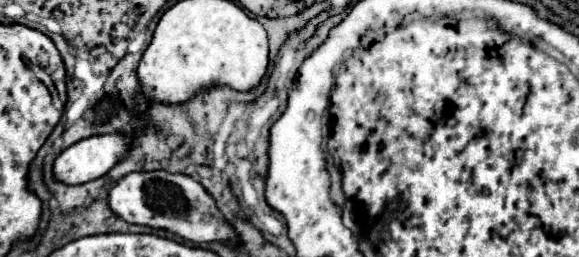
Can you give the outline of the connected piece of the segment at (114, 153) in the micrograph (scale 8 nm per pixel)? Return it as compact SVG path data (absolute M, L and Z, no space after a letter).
M122 133L88 137L64 149L52 167L54 179L66 185L80 185L106 175L124 155L128 137Z

